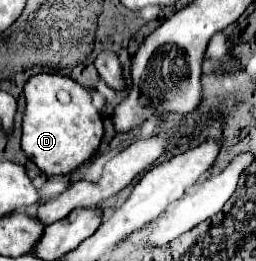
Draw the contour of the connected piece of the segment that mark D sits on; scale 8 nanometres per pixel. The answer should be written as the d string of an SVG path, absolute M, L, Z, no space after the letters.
M37 74L27 80L25 84L25 98L27 98L27 108L25 108L25 118L23 118L23 138L21 138L21 148L25 154L37 164L37 168L49 176L55 174L71 174L77 170L83 162L91 160L95 152L99 150L103 142L103 118L91 104L91 94L85 90L81 84L67 76L59 74Z

